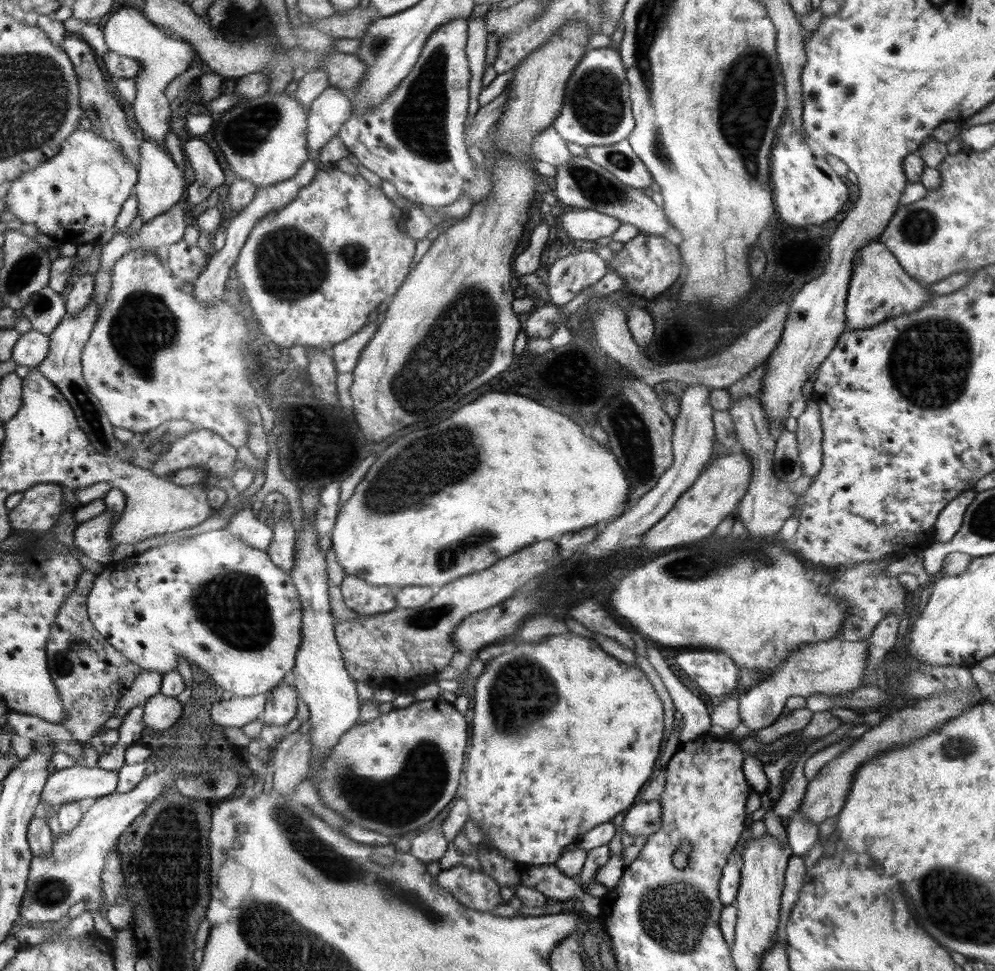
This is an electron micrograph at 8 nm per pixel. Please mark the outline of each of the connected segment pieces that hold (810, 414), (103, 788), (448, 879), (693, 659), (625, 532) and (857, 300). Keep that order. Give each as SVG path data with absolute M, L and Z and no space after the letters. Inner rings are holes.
M811 396L806 409L797 418L797 445L802 463L803 475L814 478L823 463L821 412Z
M76 764L49 775L41 792L41 802L56 808L81 798L97 799L114 793L117 782L118 771Z
M457 864L442 869L435 878L440 886L468 908L488 912L504 902L499 884L477 867Z
M692 650L682 652L676 658L680 670L690 676L694 686L705 696L722 696L734 692L738 682L739 667L724 652Z
M695 382L688 384L684 390L684 395L680 399L679 413L673 420L672 428L672 444L673 444L673 462L660 475L656 486L652 487L636 504L627 507L623 513L616 518L612 523L607 523L606 528L598 533L598 536L593 540L596 546L588 549L586 555L590 559L602 559L604 557L615 554L621 550L622 542L627 538L643 535L649 532L661 518L665 518L665 514L674 506L674 503L688 490L697 478L701 471L710 464L713 460L712 450L714 450L715 441L715 426L713 423L713 408L709 403L711 388L705 384Z
M878 240L870 241L857 250L854 258L845 306L845 330L870 328L886 319L914 312L932 297L933 292L930 292L922 282L908 276L886 245Z

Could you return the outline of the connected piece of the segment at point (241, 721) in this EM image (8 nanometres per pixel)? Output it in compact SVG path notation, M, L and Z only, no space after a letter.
M266 693L254 697L226 696L212 706L212 722L224 727L241 728L262 716L267 700Z

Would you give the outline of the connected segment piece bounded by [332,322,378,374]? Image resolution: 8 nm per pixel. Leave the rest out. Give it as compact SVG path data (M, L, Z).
M367 323L356 334L350 338L336 343L332 347L333 358L337 372L352 372L357 365L358 359L368 341L374 336L377 323Z

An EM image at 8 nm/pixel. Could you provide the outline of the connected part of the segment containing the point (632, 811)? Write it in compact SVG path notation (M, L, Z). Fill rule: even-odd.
M647 801L635 803L629 808L629 813L624 817L621 830L630 836L649 837L660 830L662 805L660 801Z

